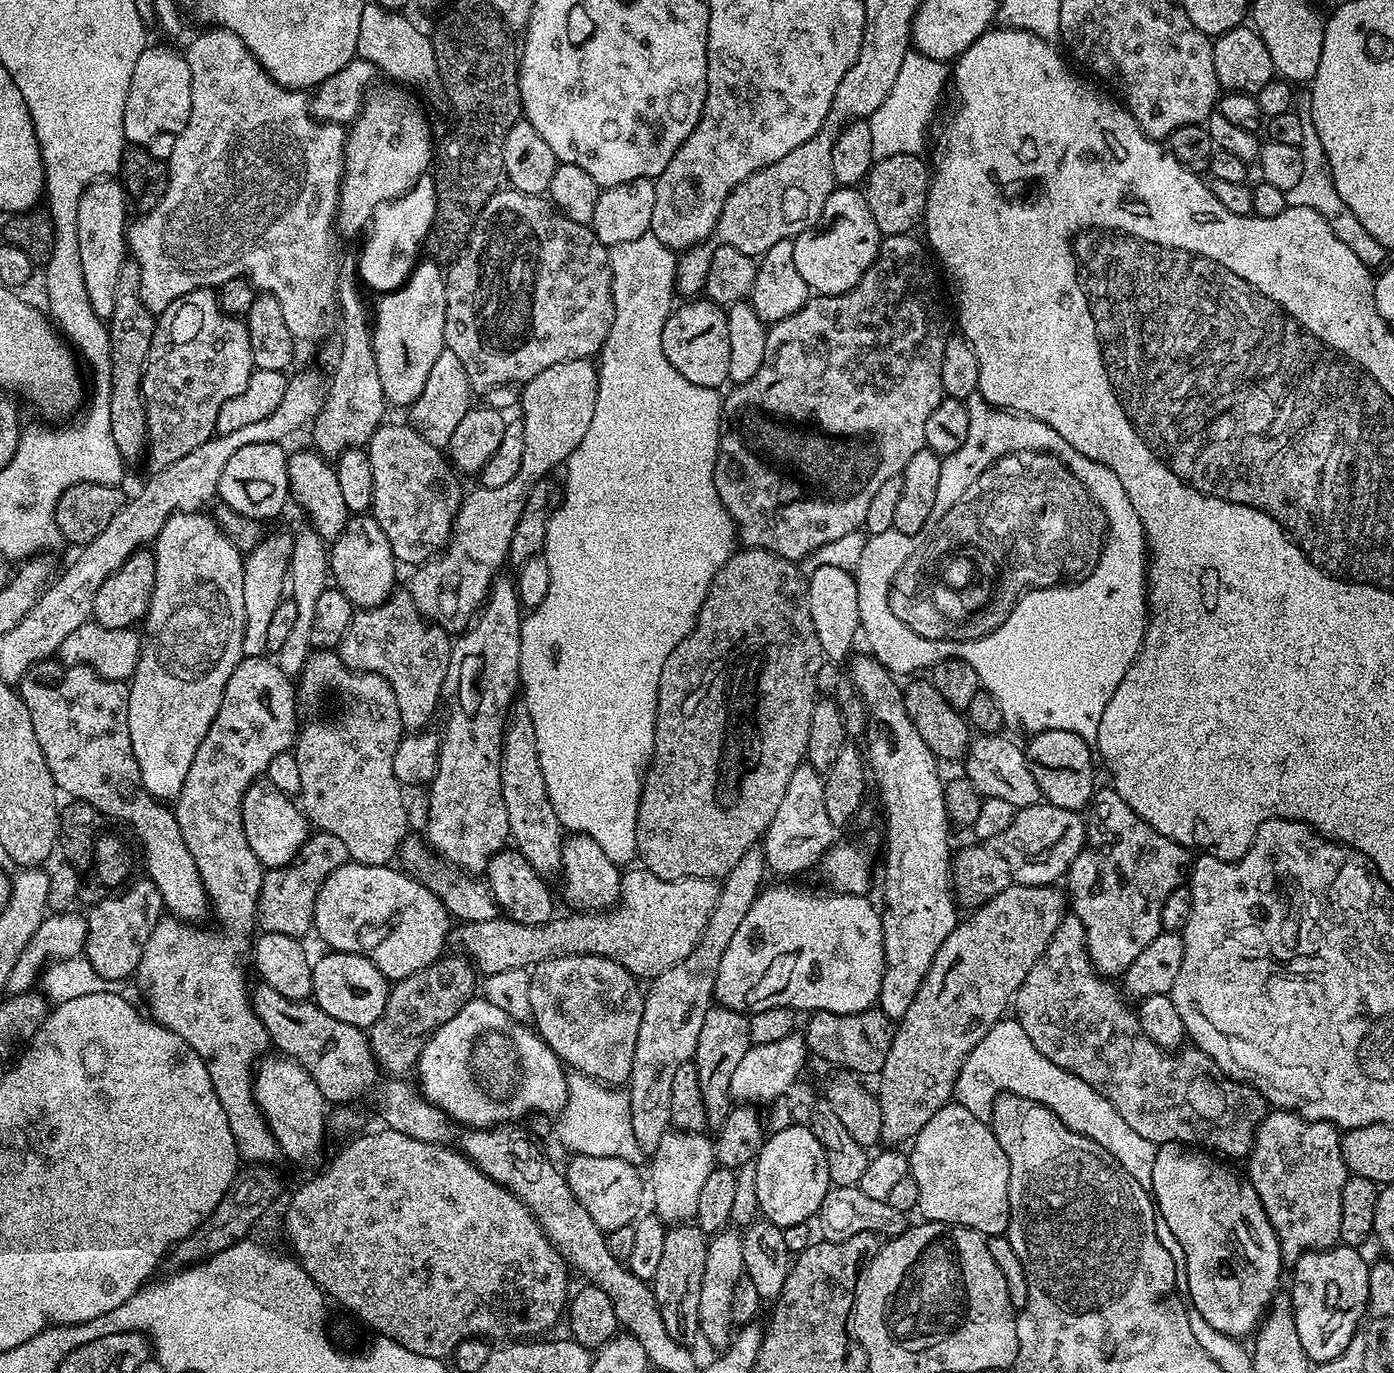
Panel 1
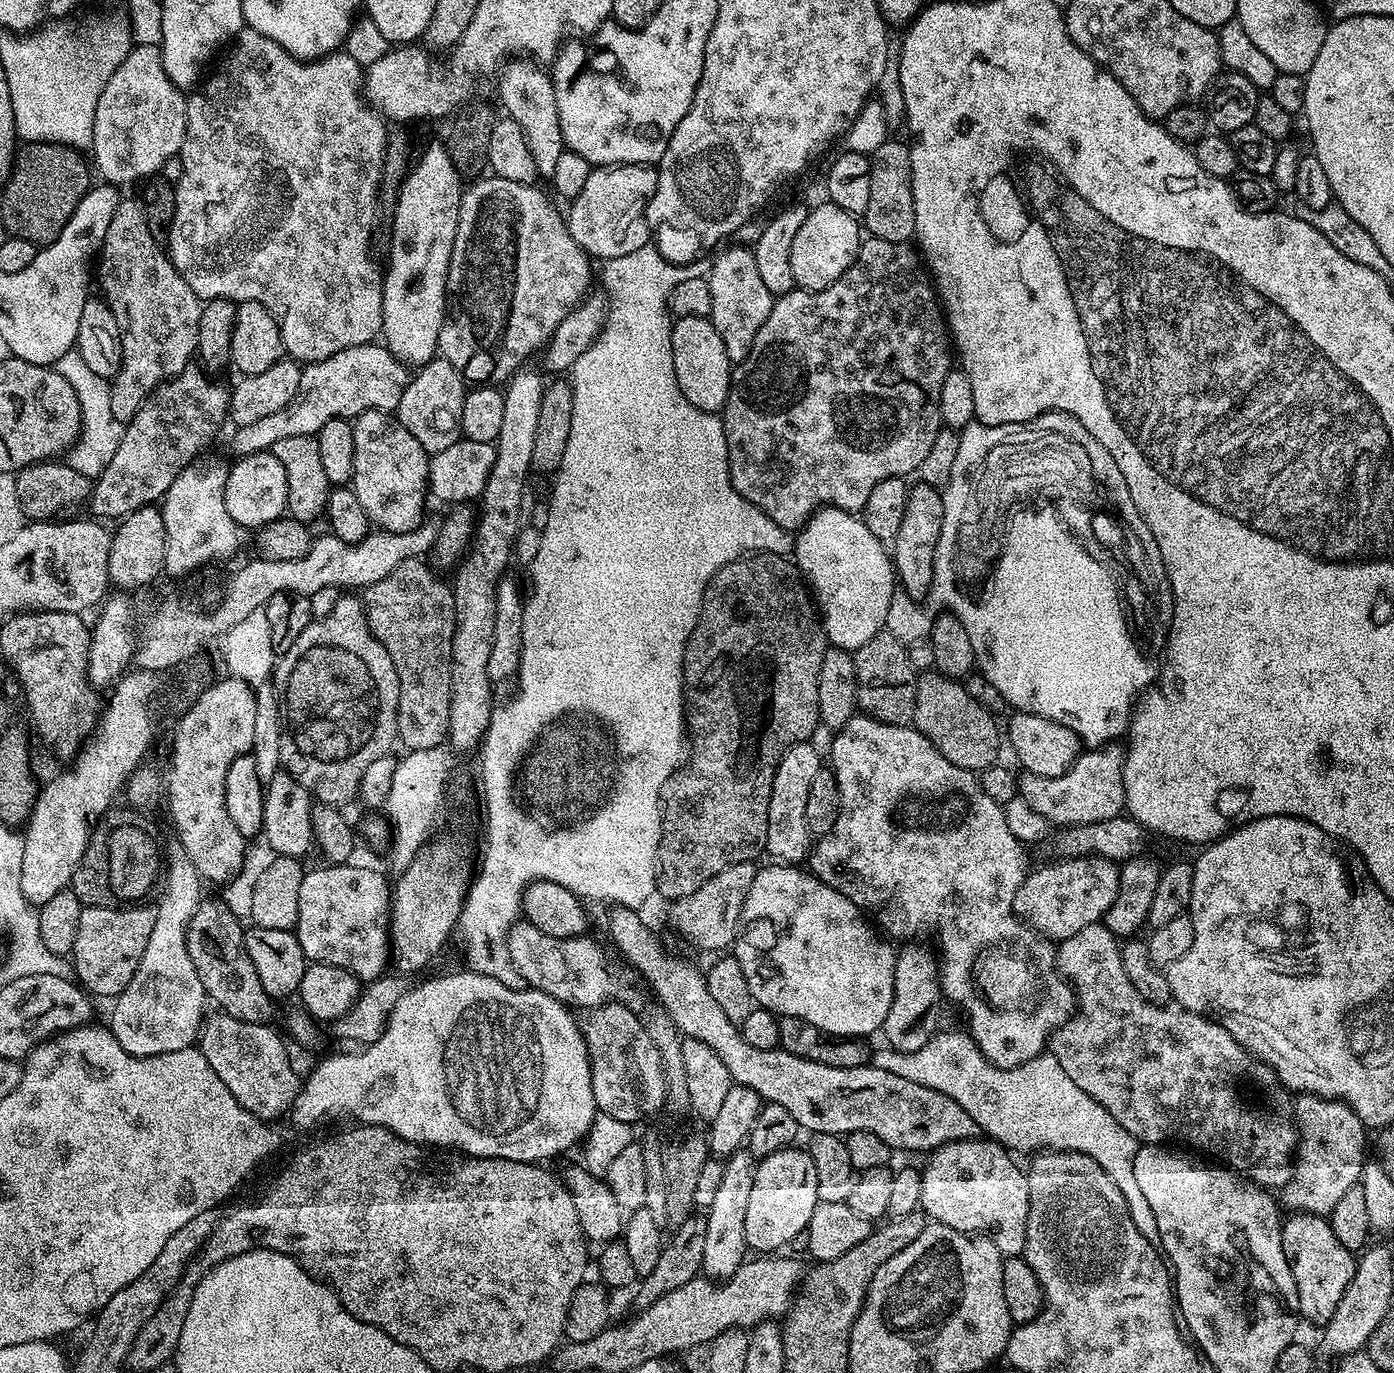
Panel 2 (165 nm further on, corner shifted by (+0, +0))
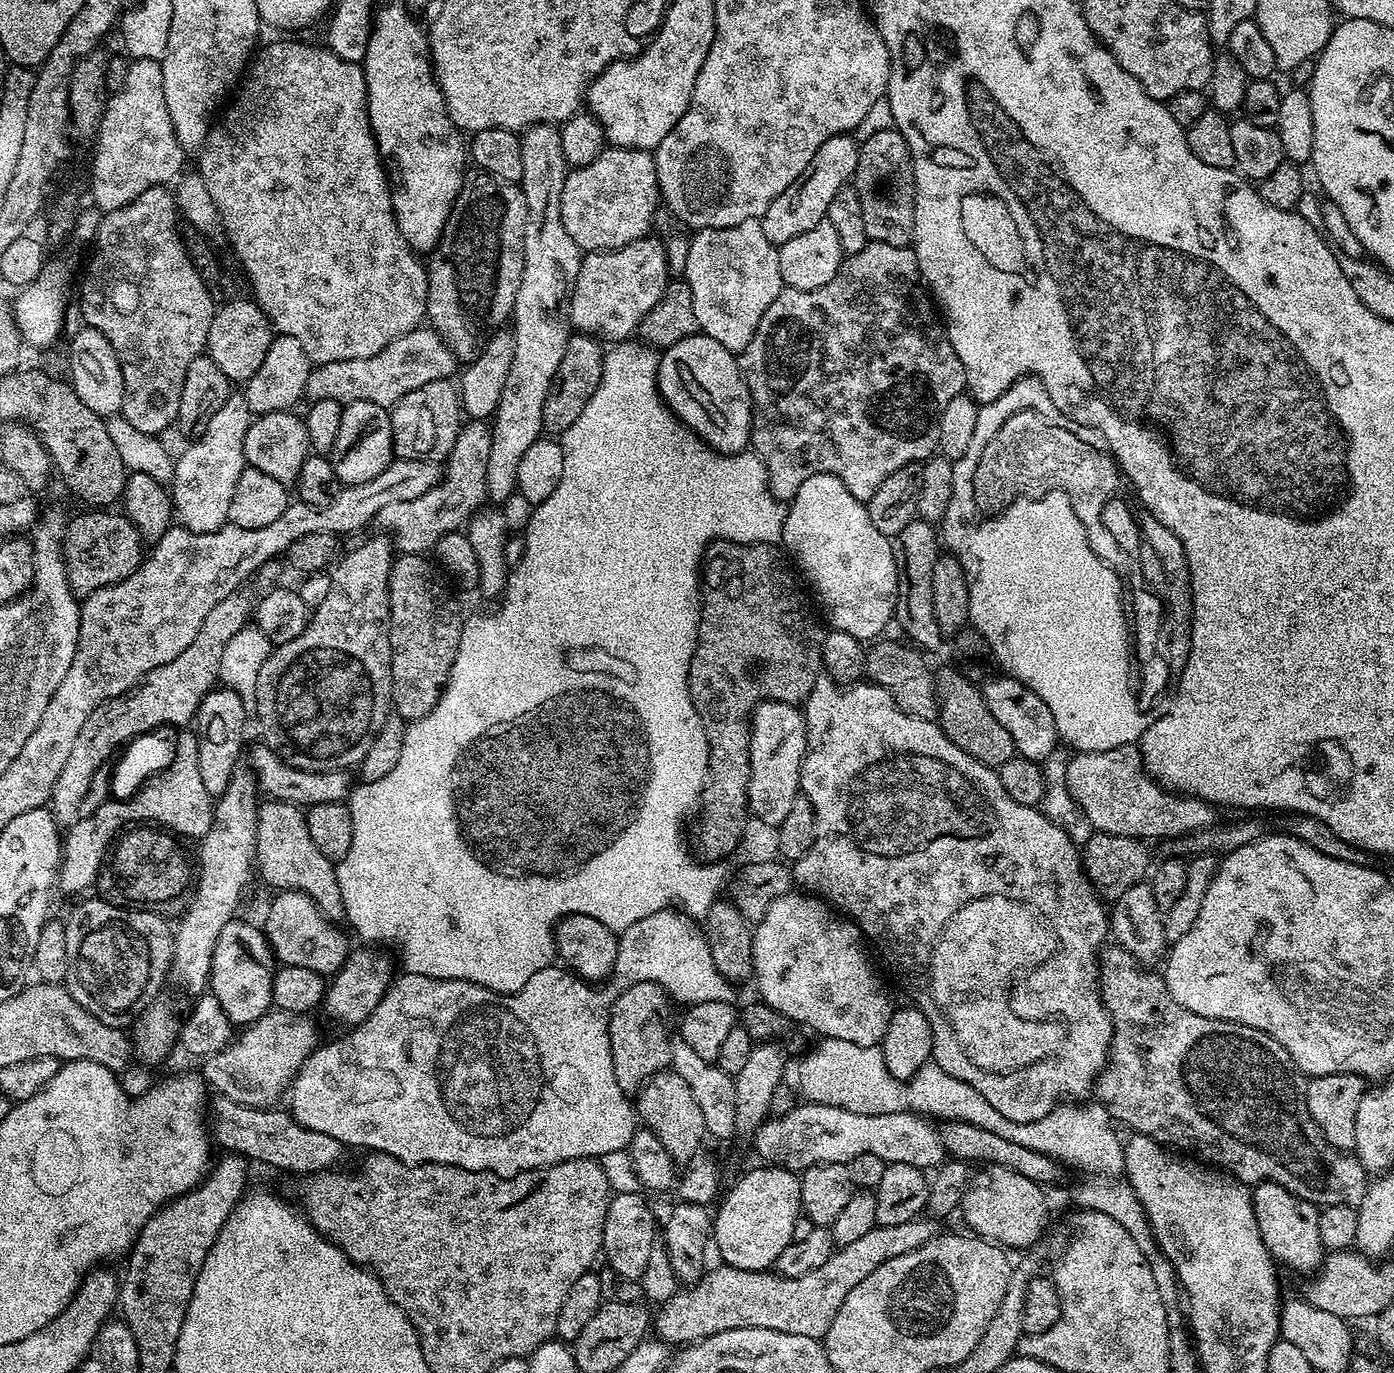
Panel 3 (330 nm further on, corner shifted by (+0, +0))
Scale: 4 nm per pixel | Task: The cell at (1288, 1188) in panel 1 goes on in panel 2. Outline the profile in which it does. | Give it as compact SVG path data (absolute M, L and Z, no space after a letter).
M1300 1094L1295 1097L1294 1107L1298 1151L1290 1182L1282 1190L1282 1204L1292 1214L1309 1212L1315 1216L1327 1217L1334 1206L1338 1206L1342 1194L1359 1185L1366 1163L1364 1147L1368 1144L1369 1133L1358 1114L1354 1114L1351 1106L1341 1100Z

